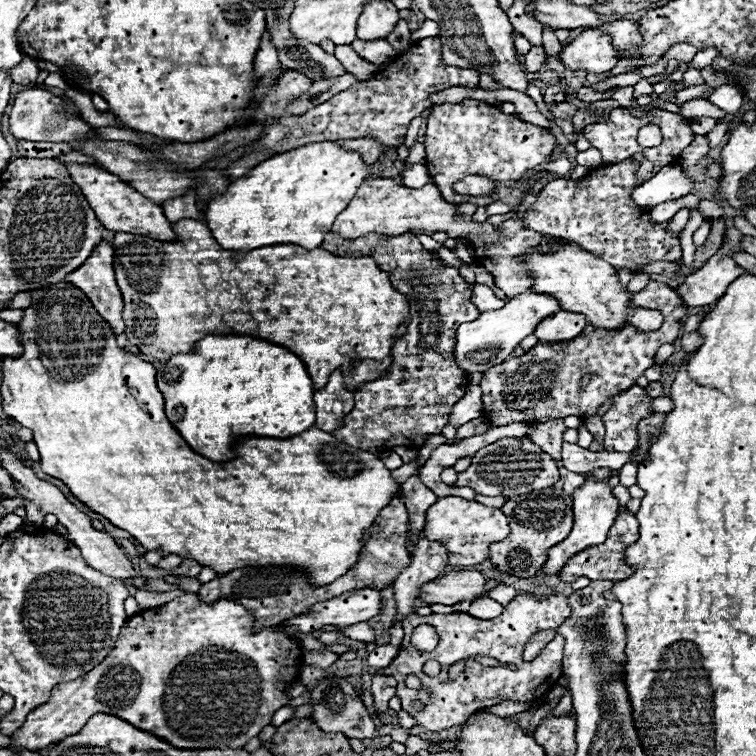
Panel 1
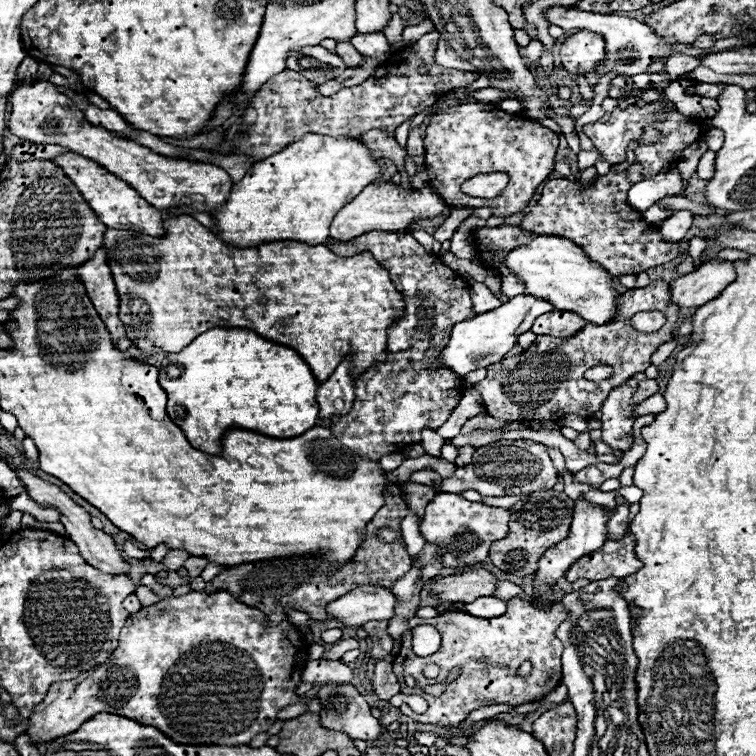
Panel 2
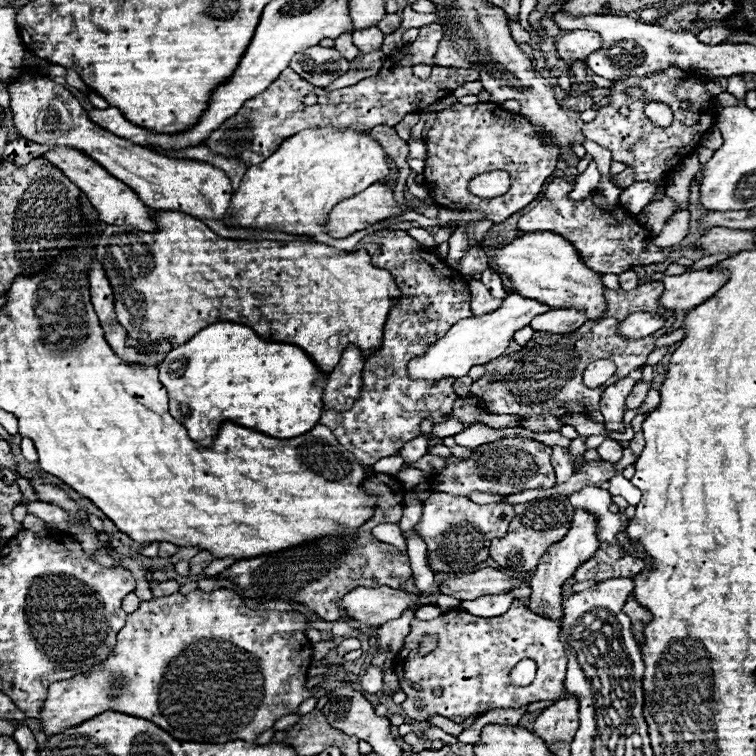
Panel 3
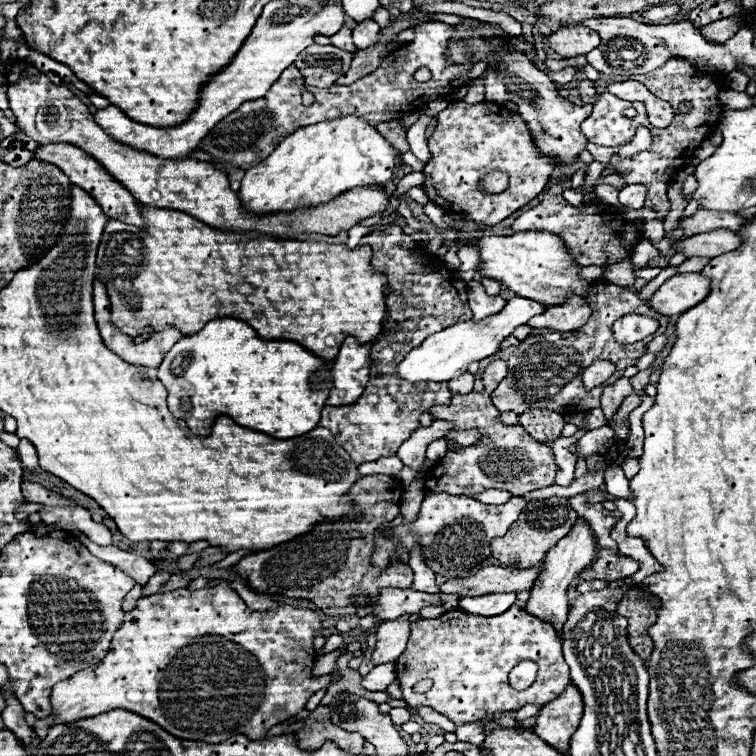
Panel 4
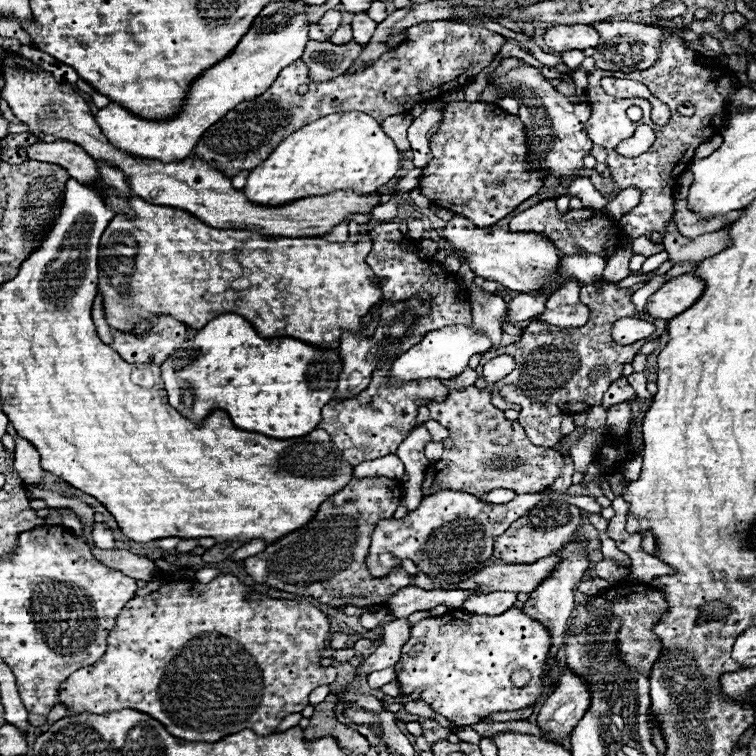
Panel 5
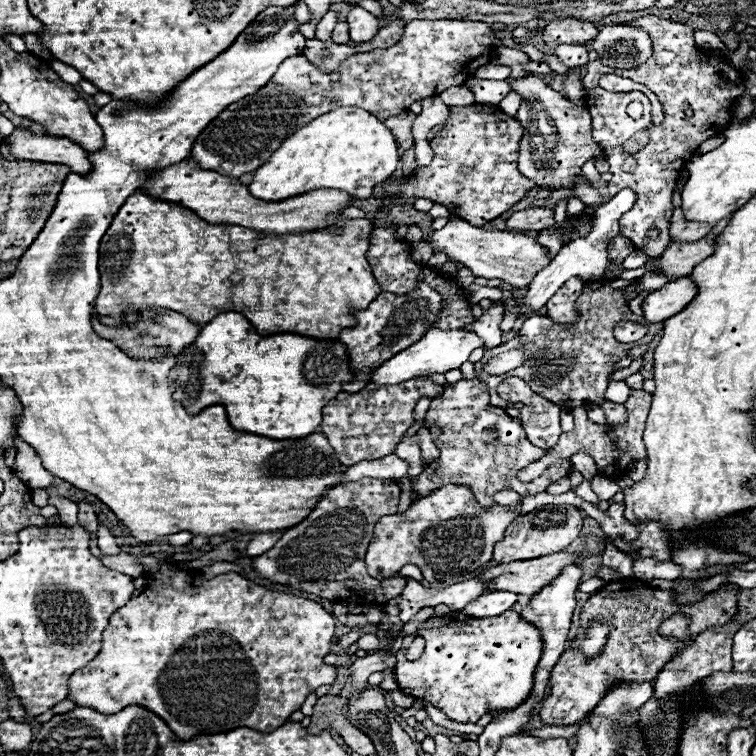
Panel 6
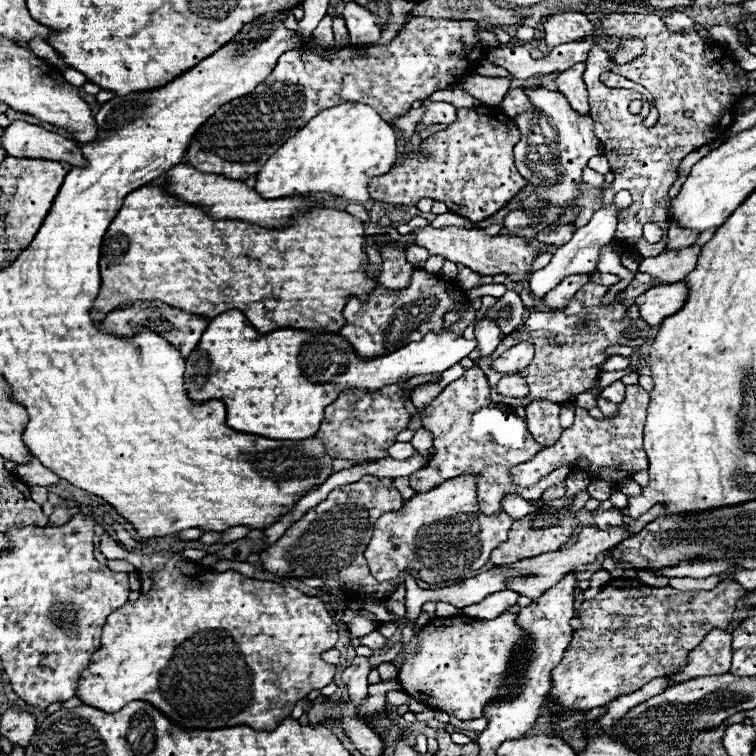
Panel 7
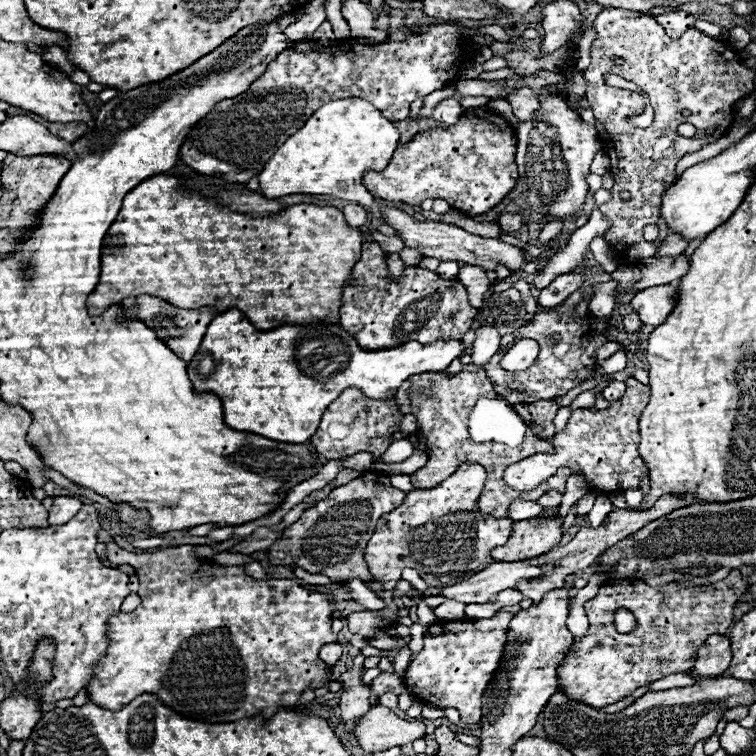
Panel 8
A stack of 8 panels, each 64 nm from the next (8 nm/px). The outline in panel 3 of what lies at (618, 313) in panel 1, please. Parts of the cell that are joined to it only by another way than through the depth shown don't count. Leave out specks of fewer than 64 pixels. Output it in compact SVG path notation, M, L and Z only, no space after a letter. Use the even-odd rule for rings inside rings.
M524 232L512 242L490 246L488 252L492 270L506 276L520 296L534 298L550 308L582 308L592 320L594 316L602 316L602 308L606 308L602 300L602 274L584 266L574 246L562 236L552 232ZM630 314L618 326L618 334L624 338L644 338L664 326L660 314Z

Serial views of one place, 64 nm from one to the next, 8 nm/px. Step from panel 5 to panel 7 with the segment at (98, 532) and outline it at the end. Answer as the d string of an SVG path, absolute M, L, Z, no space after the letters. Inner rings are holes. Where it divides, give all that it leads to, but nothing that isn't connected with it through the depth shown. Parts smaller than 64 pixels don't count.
M102 536L100 540L100 552L108 558L108 560L126 560L130 562L140 578L142 578L142 598L136 600L136 604L132 606L124 606L118 608L116 612L112 612L108 616L108 622L104 624L104 632L102 632L102 648L94 654L94 660L90 662L90 666L86 668L86 672L82 672L82 680L78 682L78 692L76 696L82 698L84 704L100 708L104 712L118 712L120 708L124 708L128 702L132 700L148 700L152 702L158 710L162 710L166 716L172 716L172 720L176 724L182 724L186 728L226 728L226 726L238 726L238 724L248 724L256 730L272 730L278 720L284 720L290 716L292 708L296 706L298 700L302 700L304 696L308 696L308 692L312 690L320 690L324 686L328 686L334 678L334 664L326 664L320 654L332 646L336 646L338 642L338 628L334 622L334 616L326 610L326 604L316 598L316 596L306 596L300 590L296 590L294 586L282 586L276 582L268 582L268 580L254 580L254 578L244 578L240 572L236 570L226 570L226 572L212 572L204 568L204 580L202 580L202 566L194 564L190 560L186 560L182 556L182 552L160 552L160 554L136 554L136 552L128 552L124 550L118 542L114 542L110 536ZM170 588L170 590L168 590ZM144 596L154 596L148 600L154 600L152 604L140 604L140 600L144 602ZM161 596L161 598L156 598ZM200 630L214 630L214 634L196 634ZM184 642L184 654L174 654ZM278 718L278 720L276 720Z

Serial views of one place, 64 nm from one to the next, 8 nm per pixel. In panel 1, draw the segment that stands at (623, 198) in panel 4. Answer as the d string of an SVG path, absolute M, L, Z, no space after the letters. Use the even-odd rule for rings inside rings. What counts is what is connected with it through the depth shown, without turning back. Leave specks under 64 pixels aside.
M670 164L662 168L656 176L646 180L644 184L636 186L632 190L632 200L640 208L654 208L656 204L668 202L668 200L678 200L686 194L690 194L692 182L690 178L682 172L678 164Z

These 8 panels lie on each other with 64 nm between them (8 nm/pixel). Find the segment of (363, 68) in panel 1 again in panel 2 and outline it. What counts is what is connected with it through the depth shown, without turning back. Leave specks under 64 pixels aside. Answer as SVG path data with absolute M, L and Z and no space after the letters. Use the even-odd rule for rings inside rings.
M350 40L338 42L338 44L336 44L336 54L344 60L346 66L360 66L360 62L362 62L362 56L360 56L358 50L350 44Z

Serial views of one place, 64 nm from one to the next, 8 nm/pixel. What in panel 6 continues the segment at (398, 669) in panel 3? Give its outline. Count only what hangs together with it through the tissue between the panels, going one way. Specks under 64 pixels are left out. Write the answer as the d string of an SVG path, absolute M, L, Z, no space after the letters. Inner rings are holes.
M508 610L496 618L472 618L464 612L450 612L442 618L434 616L420 624L418 636L426 640L424 654L414 662L406 660L406 650L414 640L414 636L406 636L400 652L396 654L396 682L404 694L430 702L450 720L464 724L478 722L478 718L488 714L490 710L514 708L514 704L520 704L530 694L530 676L534 676L534 664L538 664L538 656L542 654L542 642L540 632L532 624L524 622L518 612Z

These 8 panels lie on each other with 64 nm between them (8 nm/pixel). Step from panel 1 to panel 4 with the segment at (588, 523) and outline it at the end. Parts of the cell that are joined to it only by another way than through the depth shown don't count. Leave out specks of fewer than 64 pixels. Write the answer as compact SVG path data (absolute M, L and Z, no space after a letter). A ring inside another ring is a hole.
M578 518L574 528L570 530L570 536L566 536L562 542L558 542L544 558L544 570L542 576L536 580L534 588L530 590L530 600L526 602L526 612L552 624L556 634L562 634L562 626L568 620L568 612L570 612L570 598L568 598L568 588L570 584L578 578L578 574L590 566L594 558L594 538L590 532L590 526L586 524L584 518Z

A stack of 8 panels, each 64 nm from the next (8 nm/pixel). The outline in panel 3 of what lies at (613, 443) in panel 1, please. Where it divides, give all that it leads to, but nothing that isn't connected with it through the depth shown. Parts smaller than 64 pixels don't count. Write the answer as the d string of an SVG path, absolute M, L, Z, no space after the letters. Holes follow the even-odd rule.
M622 378L618 380L618 384L612 384L606 388L600 400L600 412L604 414L604 428L614 432L624 430L624 422L622 422L622 414L626 412L624 402L632 392L632 388L634 388L632 378Z

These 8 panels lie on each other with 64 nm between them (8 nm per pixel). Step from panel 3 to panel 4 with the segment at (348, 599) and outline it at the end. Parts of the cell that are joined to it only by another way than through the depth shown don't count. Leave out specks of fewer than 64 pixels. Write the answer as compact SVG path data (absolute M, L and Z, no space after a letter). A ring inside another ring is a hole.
M390 588L382 590L380 598L376 602L368 602L366 606L358 608L358 616L368 616L374 614L380 620L394 620L402 614L416 614L426 606L442 606L444 602L440 600L438 594L428 594L428 592L418 592L412 588Z

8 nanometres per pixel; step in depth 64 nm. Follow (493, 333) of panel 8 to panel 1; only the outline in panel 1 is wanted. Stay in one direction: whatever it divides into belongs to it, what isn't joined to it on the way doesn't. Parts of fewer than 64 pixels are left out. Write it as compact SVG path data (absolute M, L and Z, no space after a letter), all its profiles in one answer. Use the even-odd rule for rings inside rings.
M474 284L474 288L472 288L472 302L476 304L476 308L480 312L498 310L504 304L504 300L496 298L494 292L492 292L492 288L488 288L484 284Z

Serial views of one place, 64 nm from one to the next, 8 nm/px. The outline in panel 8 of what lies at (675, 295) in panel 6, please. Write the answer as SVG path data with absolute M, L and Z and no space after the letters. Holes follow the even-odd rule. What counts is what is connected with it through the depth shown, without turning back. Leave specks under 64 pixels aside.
M650 286L646 290L636 292L636 296L630 300L632 310L640 316L642 324L660 326L666 322L666 316L674 308L674 286Z

